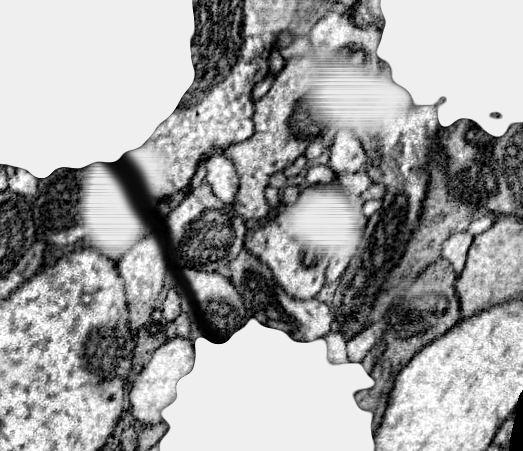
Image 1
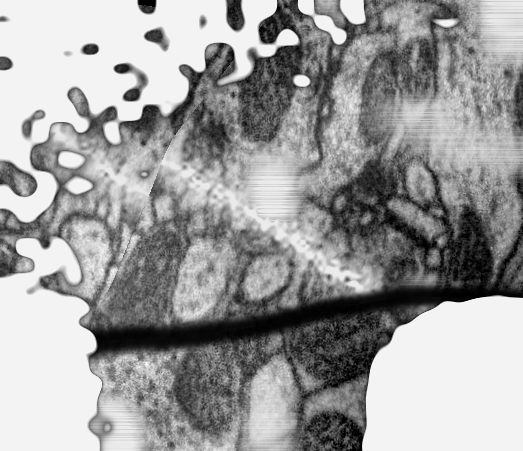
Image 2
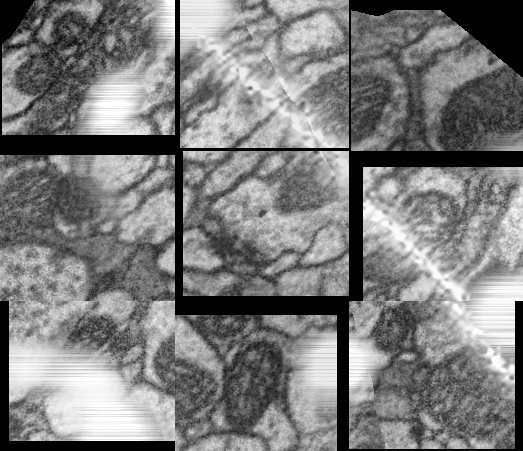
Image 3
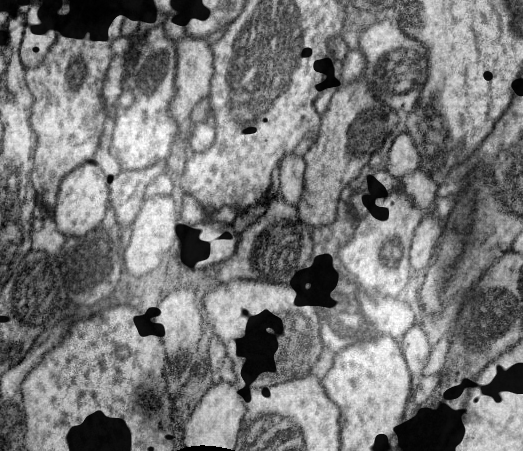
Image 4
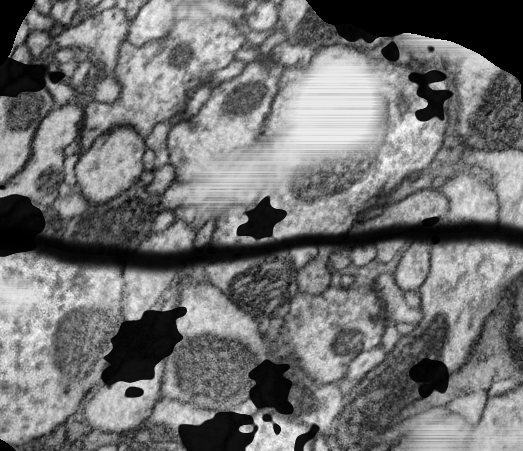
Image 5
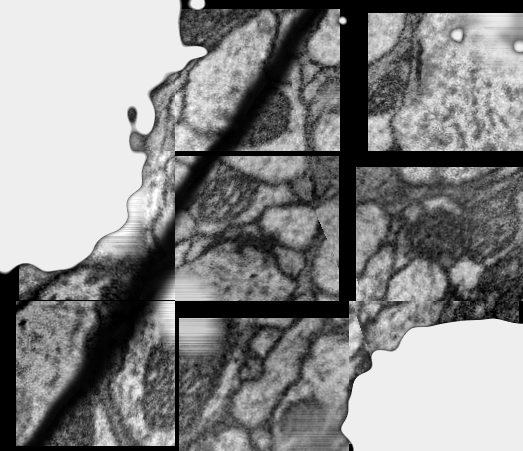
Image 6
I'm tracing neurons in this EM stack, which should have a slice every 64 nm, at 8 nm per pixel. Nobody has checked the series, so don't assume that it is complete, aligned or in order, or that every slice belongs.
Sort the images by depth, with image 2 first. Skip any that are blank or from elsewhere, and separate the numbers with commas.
2, 5, 1, 4, 6, 3

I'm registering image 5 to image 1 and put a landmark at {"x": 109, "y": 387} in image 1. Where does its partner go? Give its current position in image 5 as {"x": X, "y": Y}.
{"x": 69, "y": 379}

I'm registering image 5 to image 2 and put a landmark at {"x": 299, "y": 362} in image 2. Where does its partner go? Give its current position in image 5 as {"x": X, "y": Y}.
{"x": 175, "y": 374}

